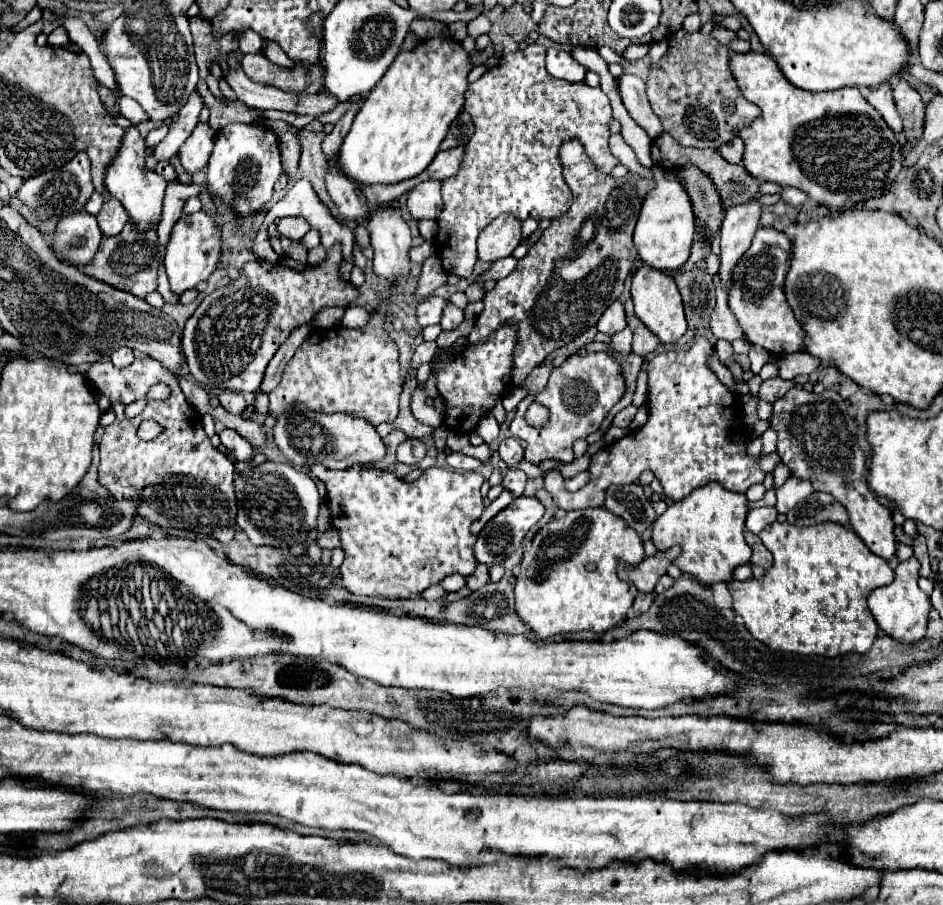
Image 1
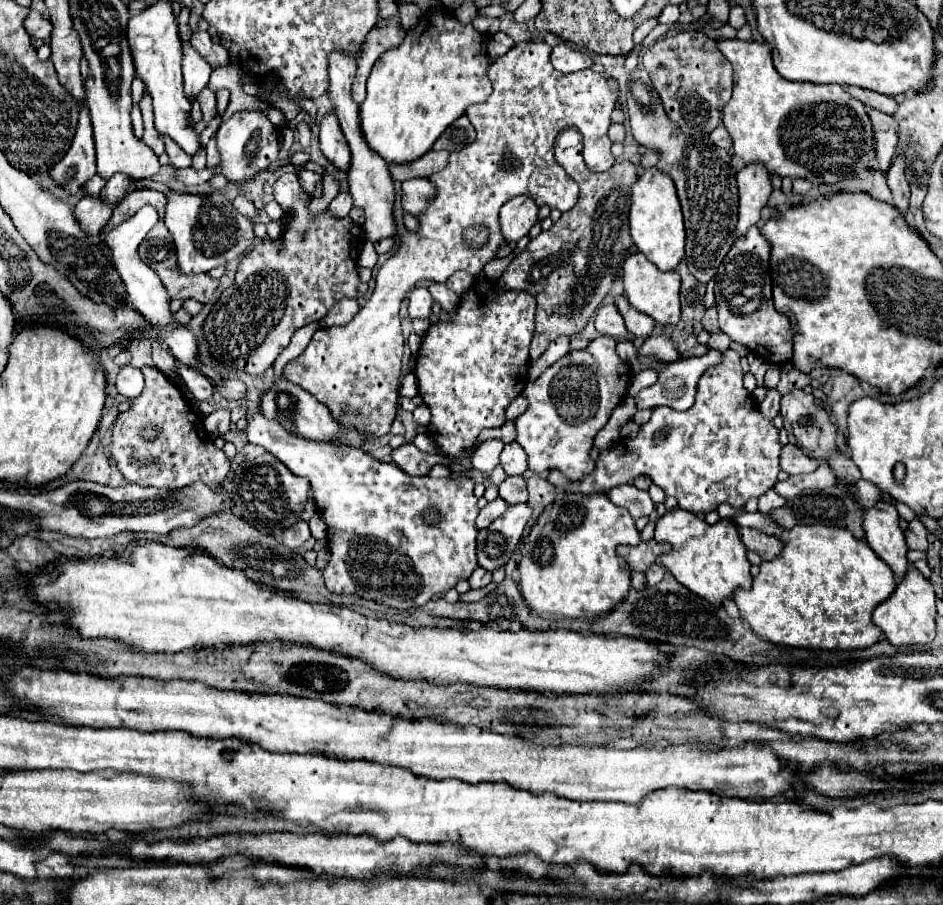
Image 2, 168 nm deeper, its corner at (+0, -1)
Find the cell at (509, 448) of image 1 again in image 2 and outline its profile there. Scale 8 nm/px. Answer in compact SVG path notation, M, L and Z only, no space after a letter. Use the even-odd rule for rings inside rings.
M516 441L506 443L506 447L504 447L502 455L500 455L500 465L504 467L506 475L522 475L528 469L524 449Z

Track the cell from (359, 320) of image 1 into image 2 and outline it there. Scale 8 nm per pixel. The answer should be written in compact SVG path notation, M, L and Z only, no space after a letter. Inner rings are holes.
M342 299L340 303L336 303L330 313L320 321L322 327L334 327L334 325L344 325L344 323L350 323L358 311L358 303L356 299Z

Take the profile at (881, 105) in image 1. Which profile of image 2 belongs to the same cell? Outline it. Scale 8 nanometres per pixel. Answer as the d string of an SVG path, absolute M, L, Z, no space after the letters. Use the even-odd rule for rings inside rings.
M868 109L868 115L874 125L878 169L886 171L890 167L890 161L892 161L896 145L898 145L898 123L892 115L886 115L876 109Z

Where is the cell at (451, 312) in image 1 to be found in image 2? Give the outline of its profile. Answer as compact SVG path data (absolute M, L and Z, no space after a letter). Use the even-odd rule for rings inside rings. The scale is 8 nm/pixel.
M432 283L428 287L428 291L432 293L434 301L442 307L444 313L450 313L450 311L454 311L460 305L460 297L452 289L448 289L446 283Z

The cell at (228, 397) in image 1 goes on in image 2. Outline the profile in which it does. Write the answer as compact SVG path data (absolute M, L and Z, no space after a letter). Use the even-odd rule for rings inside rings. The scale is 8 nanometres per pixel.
M178 363L178 375L184 385L188 385L188 391L196 399L196 395L214 395L214 385L208 377L204 377L200 371Z

